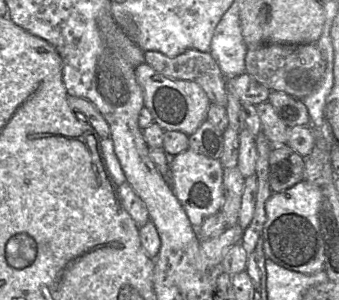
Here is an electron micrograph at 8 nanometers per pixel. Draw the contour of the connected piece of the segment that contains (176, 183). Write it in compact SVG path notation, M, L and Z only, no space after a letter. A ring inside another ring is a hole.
M190 149L174 156L172 161L171 155L166 155L169 166L167 180L189 221L195 228L199 228L208 217L221 210L224 202L224 167L220 160L208 158Z

